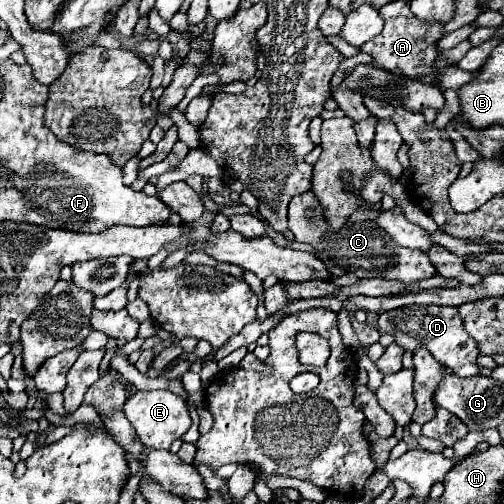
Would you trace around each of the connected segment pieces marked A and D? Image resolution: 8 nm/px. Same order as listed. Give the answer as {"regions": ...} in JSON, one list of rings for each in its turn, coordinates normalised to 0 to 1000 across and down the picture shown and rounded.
{"regions":[[[[776,4],[752,16],[756,36],[764,40],[764,56],[756,67],[736,75],[716,91],[716,103],[740,107],[752,135],[808,147],[808,151],[851,151],[859,143],[859,119],[867,111],[863,87],[879,71],[875,52],[847,52],[843,44],[831,44],[812,24],[808,4]]],[[[804,607],[788,615],[772,615],[752,623],[748,631],[748,655],[756,663],[776,663],[792,687],[800,687],[808,698],[823,698],[827,690],[851,690],[859,710],[883,726],[891,726],[911,750],[931,750],[950,738],[946,730],[946,687],[942,675],[931,671],[931,663],[919,655],[919,643],[911,639],[907,611],[899,607]]]]}

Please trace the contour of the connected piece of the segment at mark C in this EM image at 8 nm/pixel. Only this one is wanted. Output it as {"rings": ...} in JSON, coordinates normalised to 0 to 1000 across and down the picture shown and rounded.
{"rings":[[[613,377],[593,389],[585,389],[573,405],[573,456],[581,460],[589,480],[605,480],[621,488],[625,508],[657,528],[677,532],[681,540],[704,544],[712,552],[768,552],[768,556],[792,556],[804,563],[851,552],[867,544],[867,536],[855,528],[851,512],[843,512],[839,500],[800,492],[780,480],[780,472],[756,456],[740,437],[716,437],[700,440],[696,433],[677,448],[677,456],[657,460],[653,433],[645,429],[645,417],[633,401],[633,393]]]}

